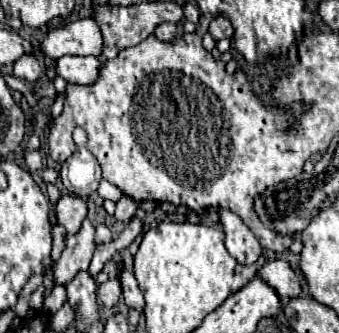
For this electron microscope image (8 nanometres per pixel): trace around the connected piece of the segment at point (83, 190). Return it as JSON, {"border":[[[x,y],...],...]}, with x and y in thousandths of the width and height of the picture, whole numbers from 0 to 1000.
{"border":[[[227,381],[215,393],[215,417],[227,435],[224,459],[189,483],[177,538],[206,580],[260,592],[271,574],[289,568],[289,550],[301,538],[295,495],[283,471],[254,447],[257,405],[242,384]]]}

